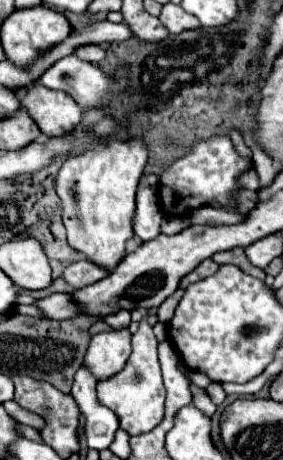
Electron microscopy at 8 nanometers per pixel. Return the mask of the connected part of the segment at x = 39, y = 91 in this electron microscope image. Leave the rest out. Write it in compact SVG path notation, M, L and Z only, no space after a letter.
M33 84L27 88L21 104L27 108L29 116L37 122L41 132L49 138L65 136L81 122L81 110L77 102L61 90L47 90L41 84Z

